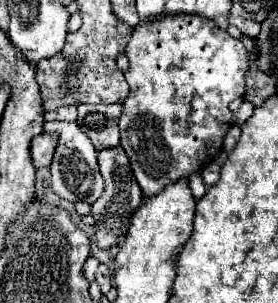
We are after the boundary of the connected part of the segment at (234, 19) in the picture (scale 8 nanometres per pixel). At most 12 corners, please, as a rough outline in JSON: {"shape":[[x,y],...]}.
{"shape":[[230,16],[242,34],[256,38],[260,34],[260,24],[240,16]]}

